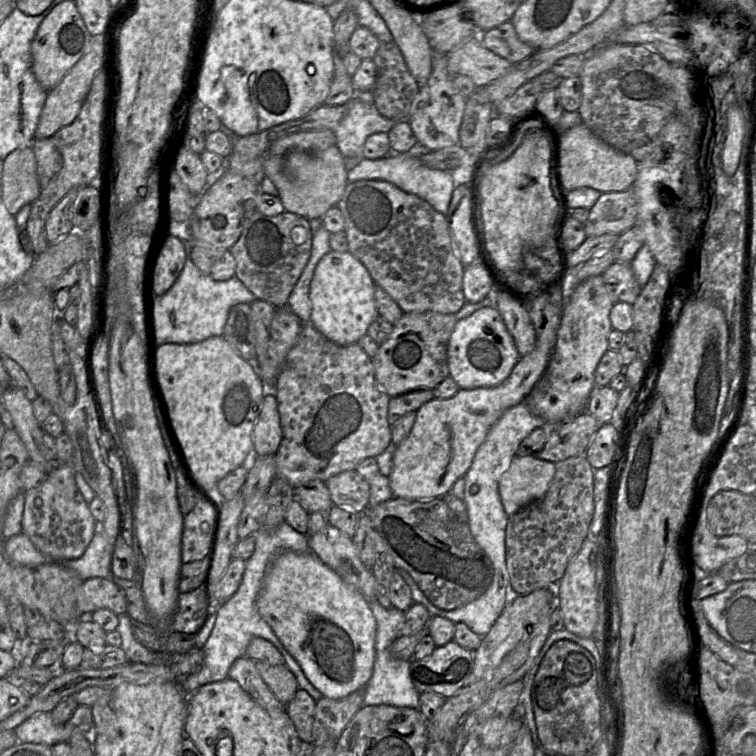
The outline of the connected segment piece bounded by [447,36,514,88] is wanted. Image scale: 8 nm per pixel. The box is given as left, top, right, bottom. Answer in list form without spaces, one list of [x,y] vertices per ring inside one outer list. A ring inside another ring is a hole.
[[[479,36],[472,37],[450,52],[447,65],[453,75],[470,77],[476,88],[486,87],[514,66],[484,47]]]

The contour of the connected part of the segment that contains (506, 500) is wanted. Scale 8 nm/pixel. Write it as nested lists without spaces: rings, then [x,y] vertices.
[[[515,455],[498,483],[505,513],[514,515],[529,503],[541,499],[554,475],[554,463],[533,456]]]

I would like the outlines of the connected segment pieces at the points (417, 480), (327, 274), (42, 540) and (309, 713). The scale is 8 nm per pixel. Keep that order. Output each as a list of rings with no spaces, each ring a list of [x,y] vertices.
[[[536,346],[528,355],[520,357],[510,375],[498,386],[474,389],[460,389],[448,399],[434,398],[423,404],[416,411],[415,423],[409,435],[396,446],[393,456],[393,466],[388,476],[390,488],[394,497],[406,500],[431,500],[447,495],[459,478],[464,478],[469,470],[474,455],[484,442],[488,432],[500,416],[509,408],[523,402],[535,384],[543,375],[550,357],[550,351],[542,351]]]
[[[330,250],[319,260],[310,284],[311,318],[309,323],[338,345],[347,346],[357,343],[361,337],[367,334],[369,326],[379,316],[375,302],[375,291],[376,285],[369,271],[355,256],[349,251]]]
[[[70,463],[57,464],[50,469],[47,478],[40,486],[23,491],[25,504],[22,532],[41,553],[56,561],[81,557],[96,531],[97,521],[89,510],[89,504],[77,488],[75,472]]]
[[[298,688],[294,697],[286,705],[286,712],[293,721],[303,743],[311,743],[313,738],[316,703],[317,701],[308,692]]]

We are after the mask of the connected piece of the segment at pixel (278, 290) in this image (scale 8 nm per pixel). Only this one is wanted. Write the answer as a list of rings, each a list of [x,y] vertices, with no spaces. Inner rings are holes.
[[[256,211],[248,220],[237,242],[230,248],[236,261],[235,276],[257,299],[267,301],[275,308],[286,307],[289,296],[309,261],[312,237],[310,221],[300,215],[284,211],[276,216],[266,216]]]

